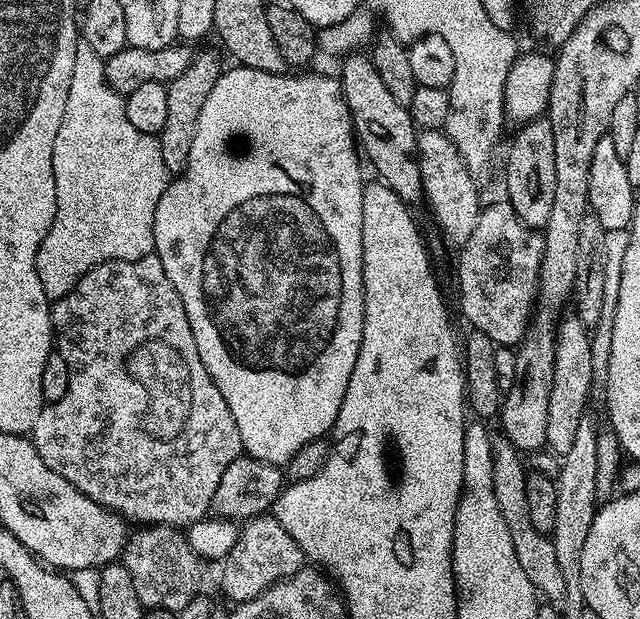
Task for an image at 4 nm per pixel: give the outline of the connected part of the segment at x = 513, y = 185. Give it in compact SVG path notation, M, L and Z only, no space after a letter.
M541 118L519 125L515 131L516 137L508 148L508 165L504 168L504 184L508 187L506 200L525 226L542 230L550 218L551 208L554 207L554 130L546 118Z

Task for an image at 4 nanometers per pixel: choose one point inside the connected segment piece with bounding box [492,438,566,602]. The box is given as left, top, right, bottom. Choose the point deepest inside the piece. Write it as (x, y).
(535, 552)

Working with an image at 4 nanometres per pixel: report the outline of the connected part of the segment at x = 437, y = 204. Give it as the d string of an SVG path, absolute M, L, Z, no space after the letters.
M425 128L416 138L416 161L420 164L424 200L432 207L432 216L440 232L455 246L462 246L474 234L482 201L476 193L477 181L472 179L464 159L458 154L456 144L448 137L447 131Z

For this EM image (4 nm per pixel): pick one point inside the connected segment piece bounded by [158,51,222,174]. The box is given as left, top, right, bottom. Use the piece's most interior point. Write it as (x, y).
(187, 94)

